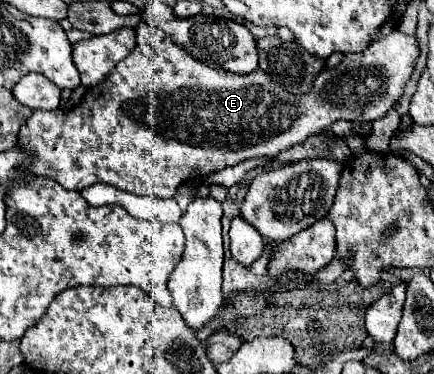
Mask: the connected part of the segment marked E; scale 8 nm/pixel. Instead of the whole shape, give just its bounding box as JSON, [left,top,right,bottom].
[16,22,418,198]

